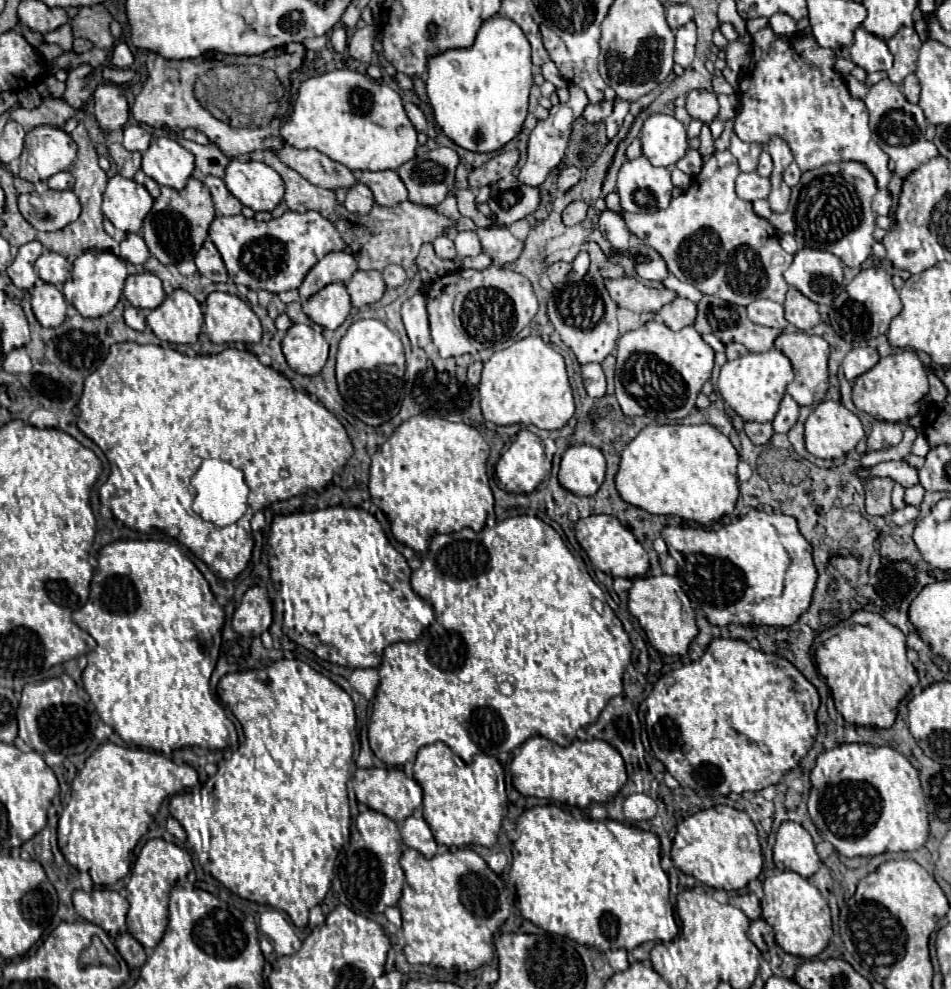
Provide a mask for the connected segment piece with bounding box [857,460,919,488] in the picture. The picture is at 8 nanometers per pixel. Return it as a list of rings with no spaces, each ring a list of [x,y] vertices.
[[[899,460],[899,462],[883,462],[883,464],[877,464],[869,470],[857,470],[859,478],[871,478],[871,474],[879,474],[879,476],[889,476],[893,478],[895,482],[899,482],[901,486],[909,488],[913,484],[919,482],[919,476],[917,476],[917,468],[909,466],[905,460]]]

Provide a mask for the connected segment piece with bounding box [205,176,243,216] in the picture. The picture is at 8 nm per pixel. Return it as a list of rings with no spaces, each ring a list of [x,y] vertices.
[[[207,176],[205,178],[205,186],[209,188],[211,196],[213,196],[213,204],[215,204],[215,210],[217,214],[221,216],[235,216],[235,214],[241,214],[241,202],[227,190],[225,182],[217,176]]]

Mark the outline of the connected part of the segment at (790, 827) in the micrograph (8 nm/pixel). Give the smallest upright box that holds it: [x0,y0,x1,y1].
[773,822,821,878]

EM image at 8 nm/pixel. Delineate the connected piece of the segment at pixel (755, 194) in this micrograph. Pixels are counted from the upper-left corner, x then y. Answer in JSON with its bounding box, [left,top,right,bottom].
[737,172,771,200]

